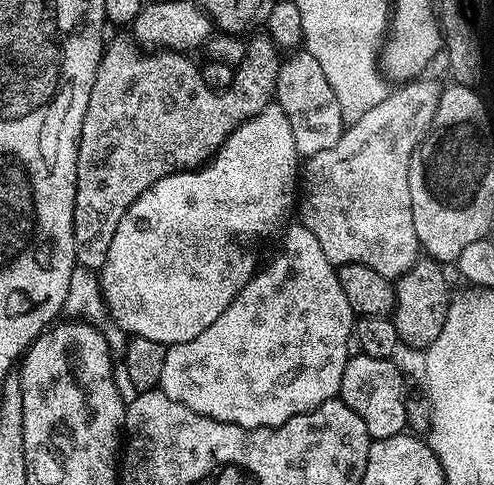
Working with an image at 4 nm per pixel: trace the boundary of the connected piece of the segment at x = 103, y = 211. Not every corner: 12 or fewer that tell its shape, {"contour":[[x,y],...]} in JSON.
{"contour":[[129,35],[101,54],[77,140],[75,259],[101,270],[131,203],[274,104],[248,38],[226,89]]}

